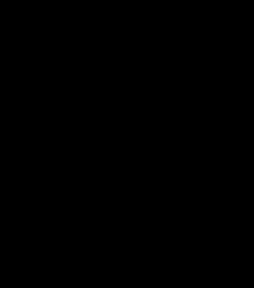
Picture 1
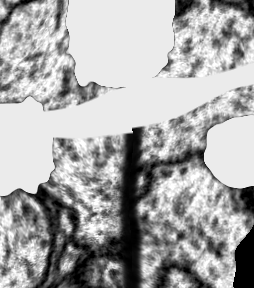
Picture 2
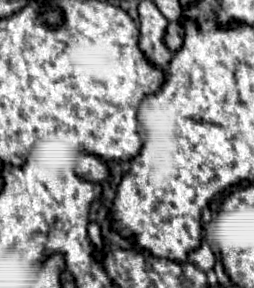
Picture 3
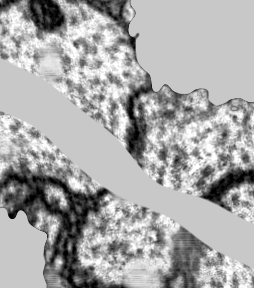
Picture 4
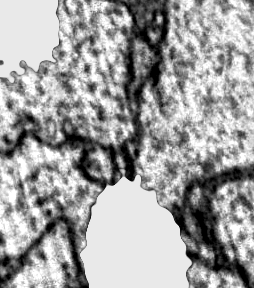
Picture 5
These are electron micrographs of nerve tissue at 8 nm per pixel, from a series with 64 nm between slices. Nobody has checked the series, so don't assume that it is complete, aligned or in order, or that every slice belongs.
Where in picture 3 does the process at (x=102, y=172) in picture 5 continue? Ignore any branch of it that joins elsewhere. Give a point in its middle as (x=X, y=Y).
(x=87, y=166)

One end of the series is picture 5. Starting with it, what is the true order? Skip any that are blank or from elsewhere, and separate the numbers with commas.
5, 2, 3, 4

